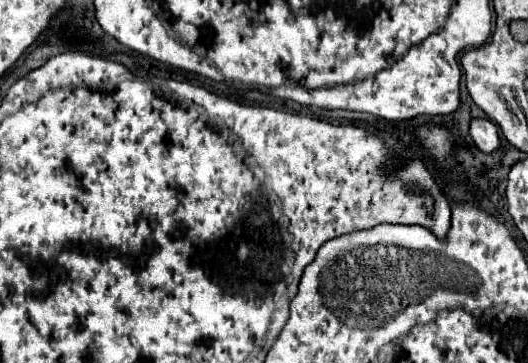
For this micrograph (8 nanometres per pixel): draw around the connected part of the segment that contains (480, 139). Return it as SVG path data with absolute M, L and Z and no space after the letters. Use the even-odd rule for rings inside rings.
M473 120L471 122L471 136L475 140L475 144L479 146L481 152L491 154L501 146L501 138L499 138L499 130L491 120Z

